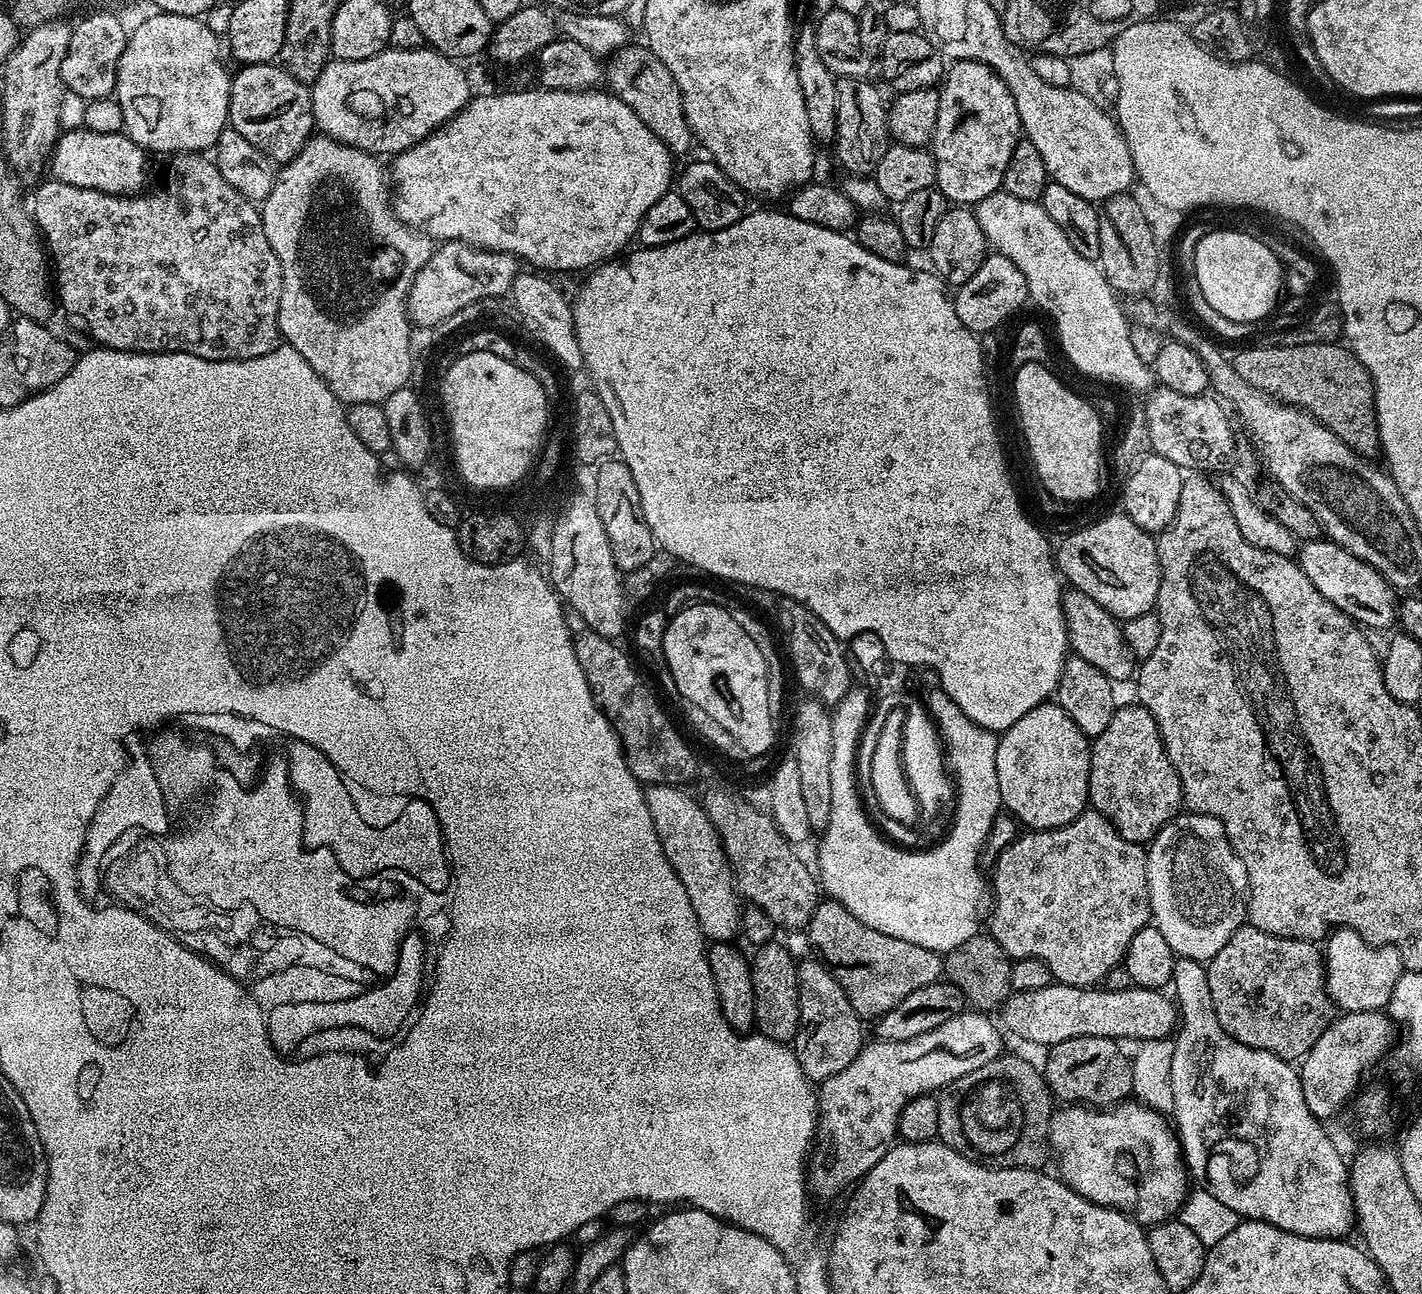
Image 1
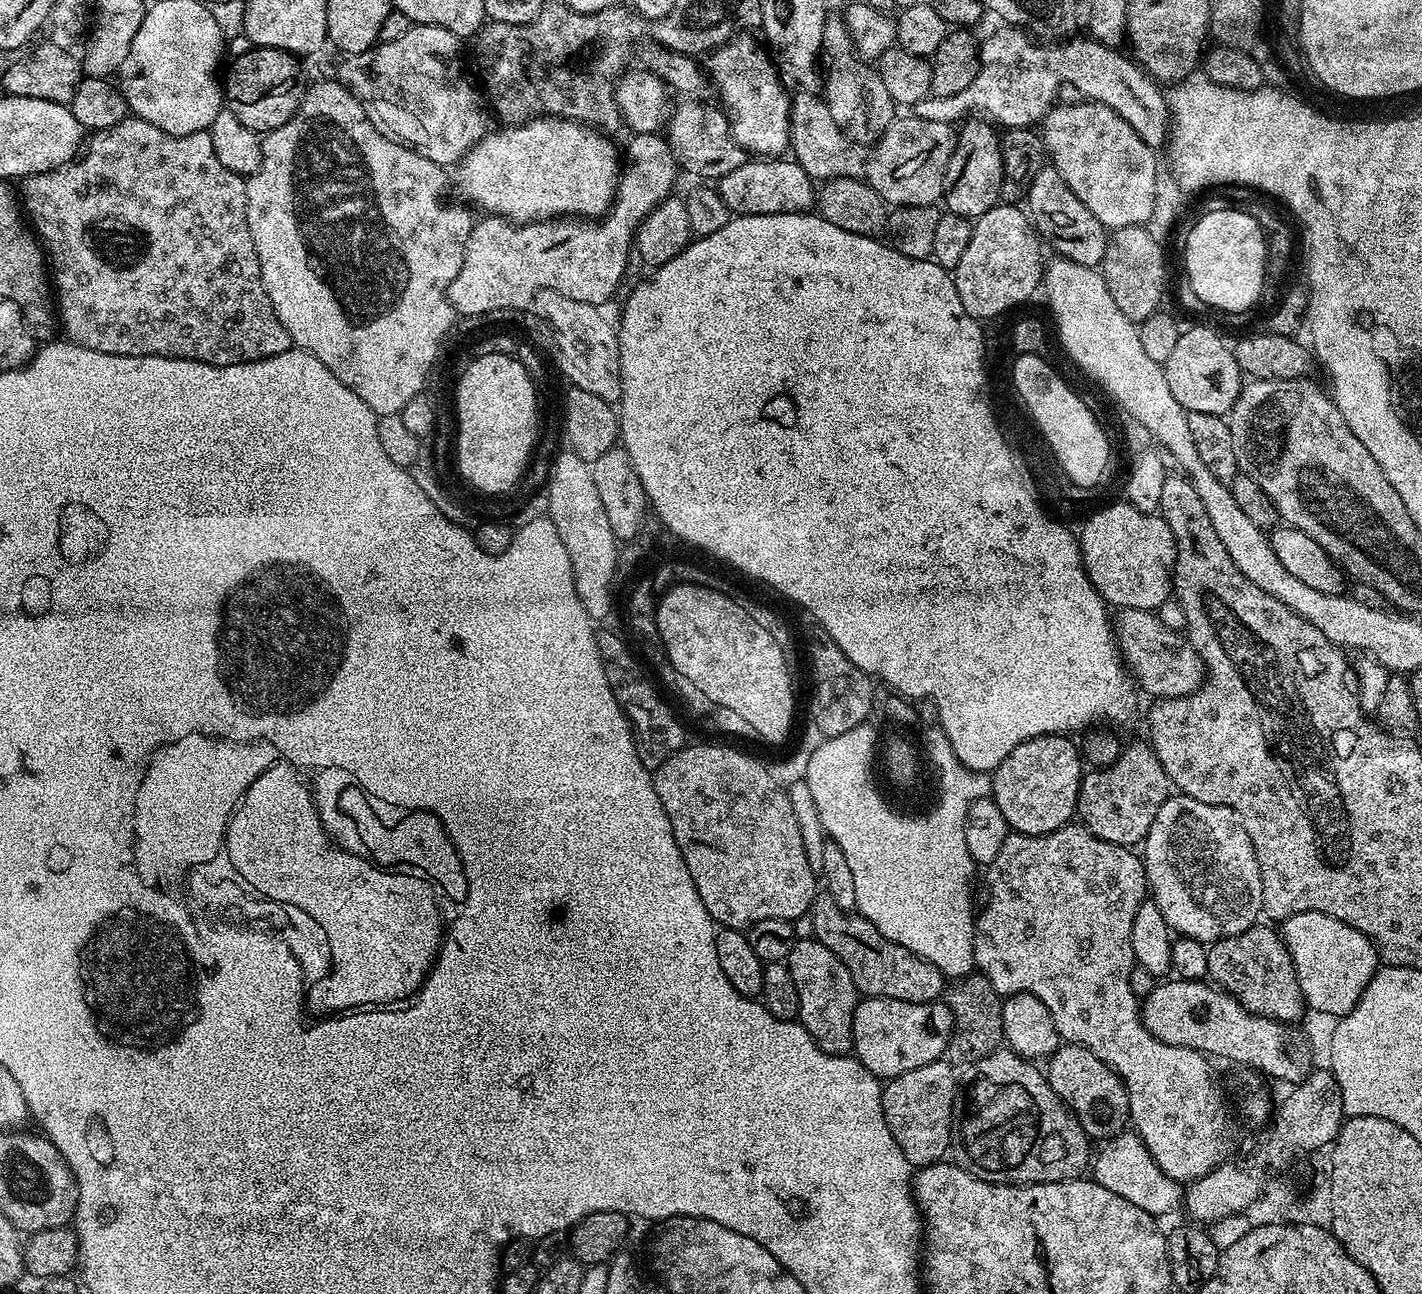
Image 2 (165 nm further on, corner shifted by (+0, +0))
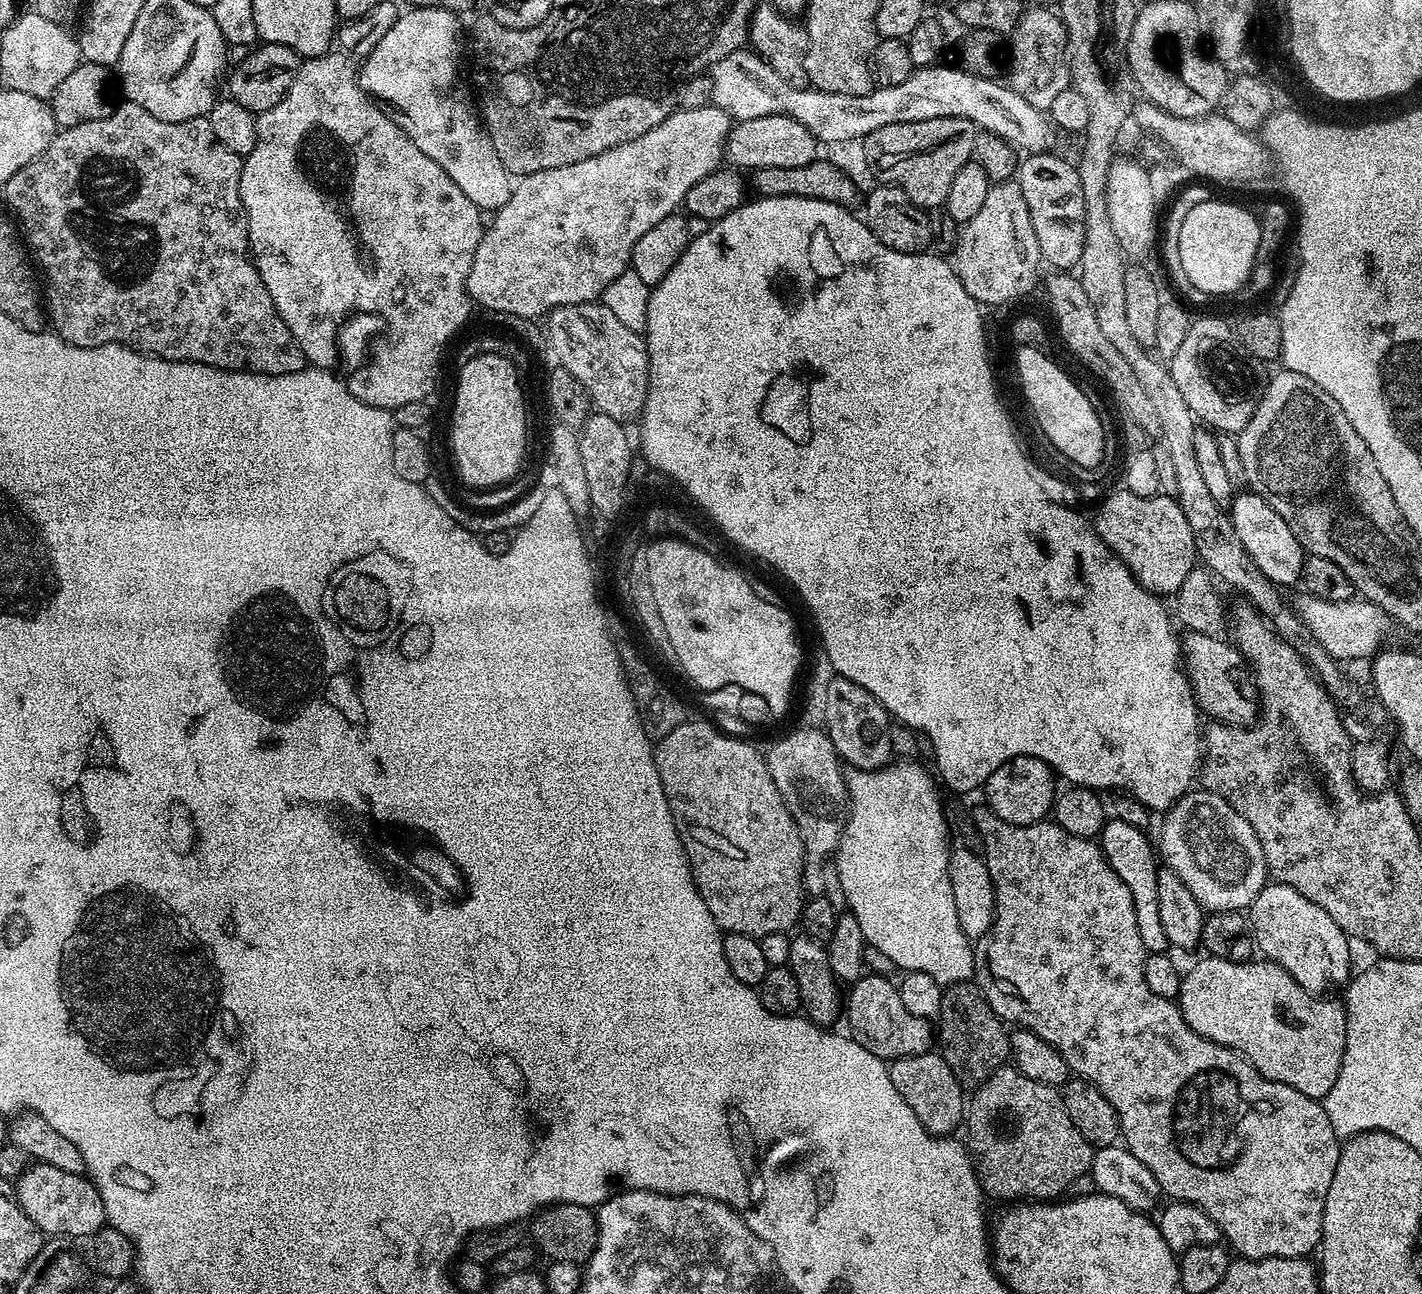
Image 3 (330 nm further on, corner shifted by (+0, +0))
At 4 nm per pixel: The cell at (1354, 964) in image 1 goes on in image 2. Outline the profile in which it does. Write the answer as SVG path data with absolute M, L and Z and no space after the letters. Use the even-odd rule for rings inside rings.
M1303 912L1286 918L1282 922L1282 939L1294 962L1294 970L1298 974L1298 986L1304 995L1304 1003L1309 1009L1337 1017L1342 1017L1350 1010L1354 1010L1354 1006L1360 1001L1378 970L1377 945L1358 930L1354 930L1354 926L1321 912Z

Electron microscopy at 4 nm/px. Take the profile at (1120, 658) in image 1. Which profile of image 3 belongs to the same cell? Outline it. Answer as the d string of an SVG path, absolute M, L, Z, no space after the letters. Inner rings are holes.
M1188 632L1182 640L1182 656L1186 661L1188 681L1191 682L1196 694L1196 703L1205 717L1213 716L1213 721L1221 724L1231 724L1237 728L1247 728L1256 723L1258 713L1261 711L1260 702L1252 669L1244 659L1235 643L1229 642L1220 636L1207 636L1201 632Z

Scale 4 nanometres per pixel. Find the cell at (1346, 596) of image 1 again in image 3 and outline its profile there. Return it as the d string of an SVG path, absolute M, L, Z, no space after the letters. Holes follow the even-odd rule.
M1251 490L1241 492L1244 493L1241 496L1239 493L1230 505L1230 515L1242 546L1246 546L1246 554L1254 558L1254 566L1258 566L1258 570L1262 570L1262 574L1266 574L1266 578L1270 578L1273 584L1299 585L1304 575L1306 553L1294 530L1288 525L1286 518L1282 518L1282 514L1278 514L1278 510L1274 510L1274 506L1266 502L1266 498Z

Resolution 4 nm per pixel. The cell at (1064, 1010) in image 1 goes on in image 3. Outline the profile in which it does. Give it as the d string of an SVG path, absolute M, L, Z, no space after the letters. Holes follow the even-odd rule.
M1211 954L1205 955L1203 958L1205 960L1198 961L1188 973L1187 971L1183 973L1180 982L1178 995L1180 1013L1190 1026L1190 1030L1194 1030L1194 1034L1202 1034L1202 1038L1206 1038L1210 1042L1218 1042L1222 1046L1239 1052L1266 1078L1270 1078L1274 1082L1282 1082L1286 1086L1294 1086L1298 1090L1302 1090L1302 1094L1323 1101L1324 1096L1330 1094L1330 1086L1334 1086L1334 1078L1338 1078L1338 1070L1342 1066L1342 1054L1346 1050L1346 1010L1343 1003L1339 999L1327 1000L1329 997L1324 994L1307 992L1302 986L1298 986L1298 982L1294 982L1294 978L1290 978L1290 974L1286 974L1286 970L1282 970L1282 966L1278 966L1273 960L1263 958L1229 960L1225 955L1213 956Z

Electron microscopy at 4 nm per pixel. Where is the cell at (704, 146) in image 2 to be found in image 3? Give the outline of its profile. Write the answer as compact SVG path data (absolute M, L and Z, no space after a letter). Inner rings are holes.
M767 116L766 118L750 118L739 121L728 133L728 141L724 144L724 155L727 163L736 170L755 170L766 166L806 166L817 159L818 141L816 137L789 116Z

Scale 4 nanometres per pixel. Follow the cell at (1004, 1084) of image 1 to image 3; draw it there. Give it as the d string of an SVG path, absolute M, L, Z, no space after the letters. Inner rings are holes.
M1005 1066L971 1093L966 1108L966 1147L976 1167L976 1177L989 1197L997 1196L1004 1202L1052 1202L1063 1197L1078 1178L1089 1175L1092 1166L1093 1145L1081 1134L1070 1118L1059 1087L1034 1082L1015 1066Z

